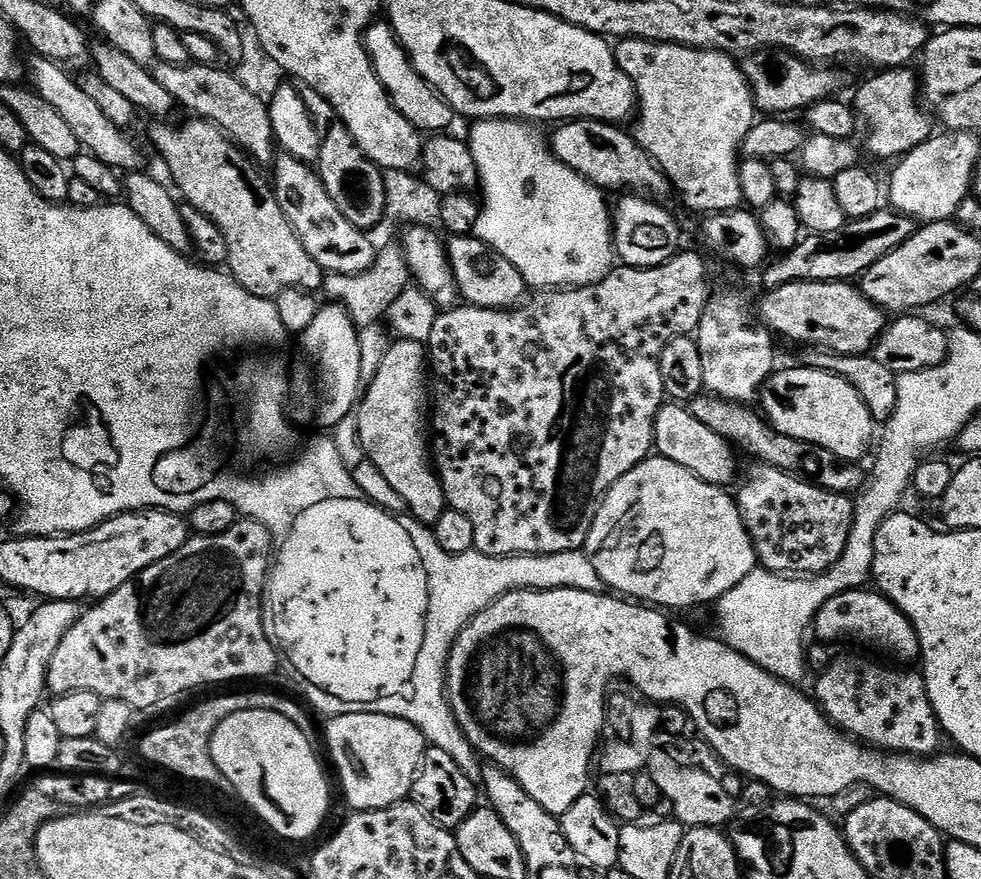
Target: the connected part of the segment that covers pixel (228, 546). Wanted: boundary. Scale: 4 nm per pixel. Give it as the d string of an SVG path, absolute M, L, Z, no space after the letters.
M247 518L237 519L236 525L226 534L217 536L193 535L170 558L162 558L162 562L154 562L142 574L138 574L130 582L118 586L116 592L112 592L104 599L95 601L91 606L85 607L80 616L70 626L66 638L58 645L54 658L50 662L48 671L47 691L53 697L65 696L71 692L93 692L98 694L101 700L121 700L126 702L133 710L140 708L152 708L163 700L172 700L183 692L192 692L203 684L224 684L227 680L252 680L255 676L268 676L276 668L276 656L278 660L278 648L266 627L266 585L270 579L270 569L274 563L274 541L270 530L262 526L262 522Z

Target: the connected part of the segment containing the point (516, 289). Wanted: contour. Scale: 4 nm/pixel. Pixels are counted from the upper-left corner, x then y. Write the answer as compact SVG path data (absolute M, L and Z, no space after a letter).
M475 234L449 235L446 240L448 261L456 279L456 291L467 303L479 308L514 308L525 299L526 285L522 274L502 254L495 252Z

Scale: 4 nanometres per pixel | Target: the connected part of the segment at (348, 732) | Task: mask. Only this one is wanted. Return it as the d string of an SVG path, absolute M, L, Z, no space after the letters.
M369 712L334 716L327 724L328 752L340 771L340 784L352 810L373 812L409 799L426 751L419 728L397 716Z

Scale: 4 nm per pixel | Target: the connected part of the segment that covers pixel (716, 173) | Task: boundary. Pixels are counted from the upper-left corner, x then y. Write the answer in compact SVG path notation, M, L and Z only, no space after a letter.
M621 40L615 45L616 61L618 66L626 75L632 79L632 84L636 88L636 98L638 101L638 117L640 121L634 127L636 141L649 152L659 164L661 170L668 175L668 181L672 183L673 189L677 193L684 195L684 204L692 212L699 214L711 214L713 212L733 212L736 208L744 204L744 191L740 181L741 161L736 160L736 152L743 149L746 134L750 134L753 124L758 119L758 109L756 100L752 97L752 88L748 80L744 77L744 69L733 57L727 56L725 52L716 52L712 48L687 48L684 44L659 44L657 40Z

